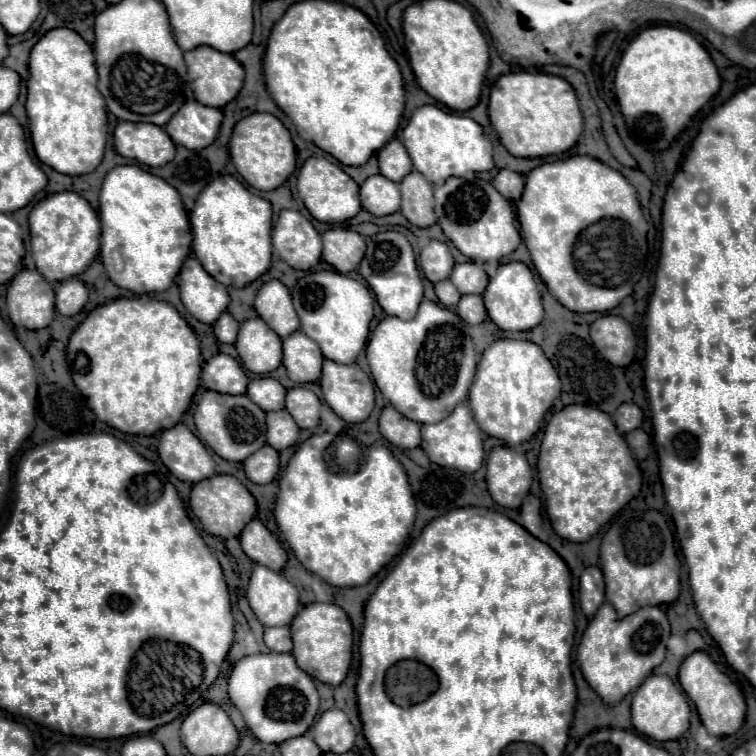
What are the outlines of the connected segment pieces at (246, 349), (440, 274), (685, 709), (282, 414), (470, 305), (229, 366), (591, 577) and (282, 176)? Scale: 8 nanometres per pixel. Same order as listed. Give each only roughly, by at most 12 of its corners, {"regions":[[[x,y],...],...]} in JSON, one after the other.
{"regions":[[[260,319],[240,325],[236,349],[256,375],[282,361],[282,339]],[[430,241],[420,253],[420,267],[432,283],[454,267],[448,245]],[[666,675],[632,697],[632,725],[654,741],[680,739],[690,705]],[[286,409],[270,411],[266,441],[276,451],[296,443],[300,429]],[[462,295],[456,313],[478,325],[486,319],[480,295]],[[230,355],[202,367],[206,389],[242,395],[248,377]],[[586,567],[579,580],[582,611],[592,617],[604,603],[598,567]],[[270,113],[240,119],[230,157],[258,191],[296,169],[288,129]]]}

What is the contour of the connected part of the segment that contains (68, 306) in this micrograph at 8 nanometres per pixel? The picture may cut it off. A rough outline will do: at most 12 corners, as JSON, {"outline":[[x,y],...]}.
{"outline":[[80,279],[56,287],[60,315],[76,315],[88,301]]}

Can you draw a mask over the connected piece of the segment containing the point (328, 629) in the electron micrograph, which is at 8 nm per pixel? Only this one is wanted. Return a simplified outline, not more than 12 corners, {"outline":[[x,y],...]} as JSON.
{"outline":[[310,603],[290,631],[298,667],[340,685],[352,625],[334,603]]}

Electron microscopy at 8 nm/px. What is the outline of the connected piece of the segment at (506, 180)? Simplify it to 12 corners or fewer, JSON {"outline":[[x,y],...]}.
{"outline":[[500,169],[492,183],[510,201],[518,201],[524,177]]}

